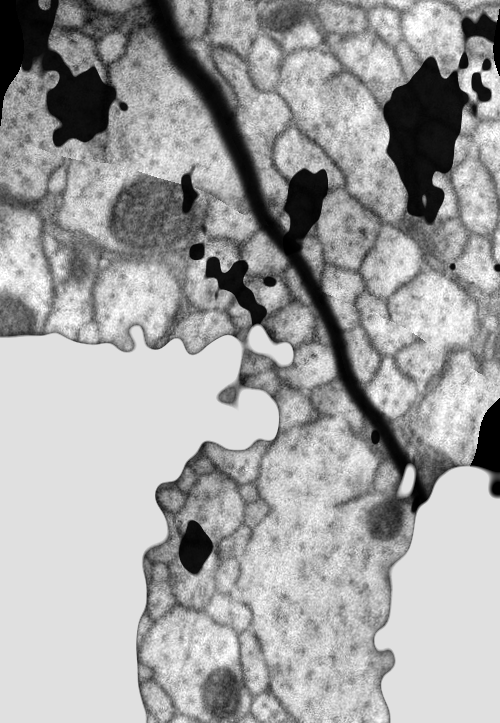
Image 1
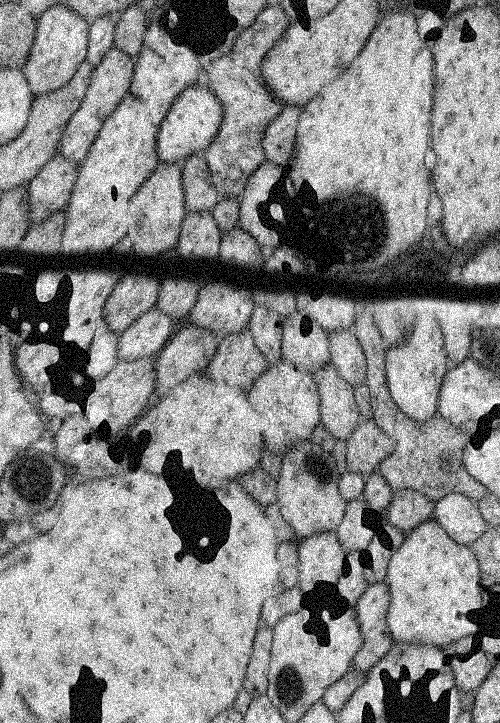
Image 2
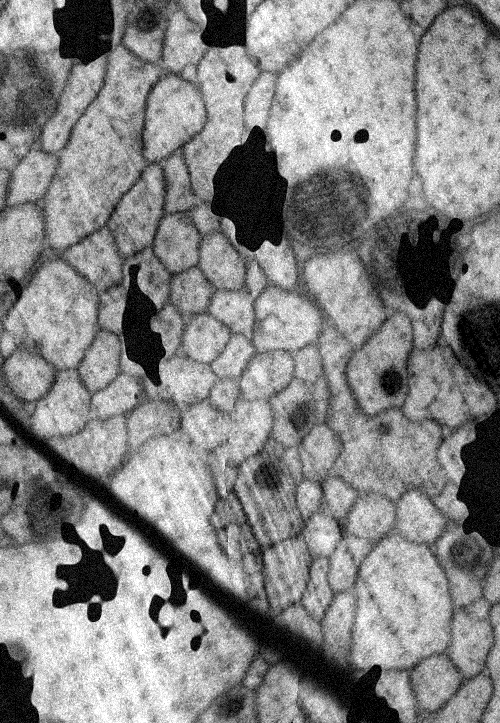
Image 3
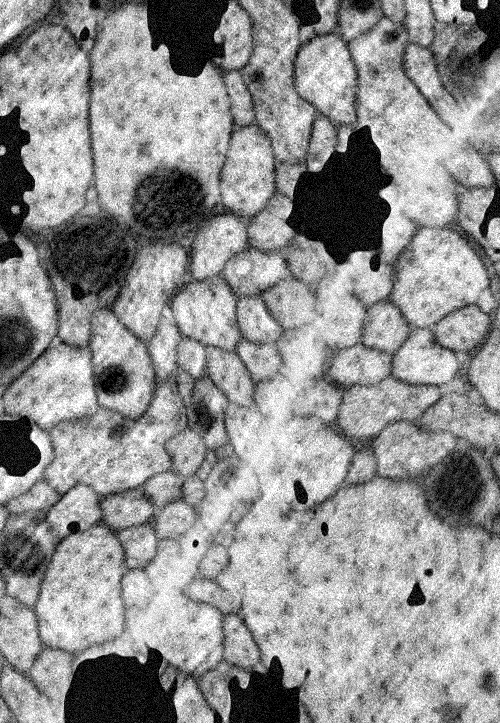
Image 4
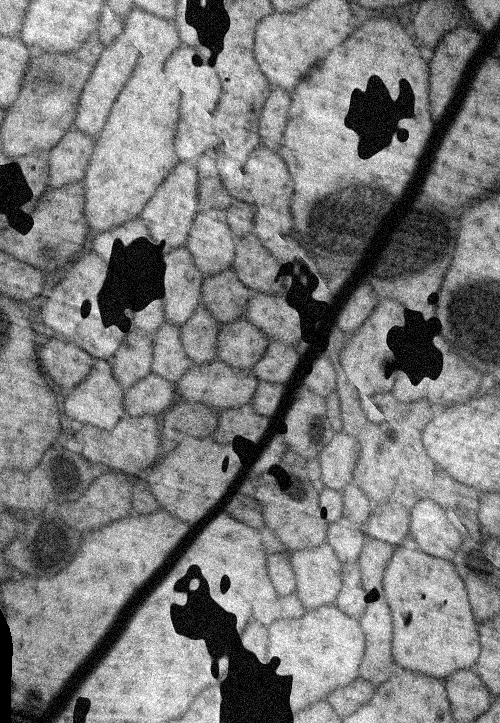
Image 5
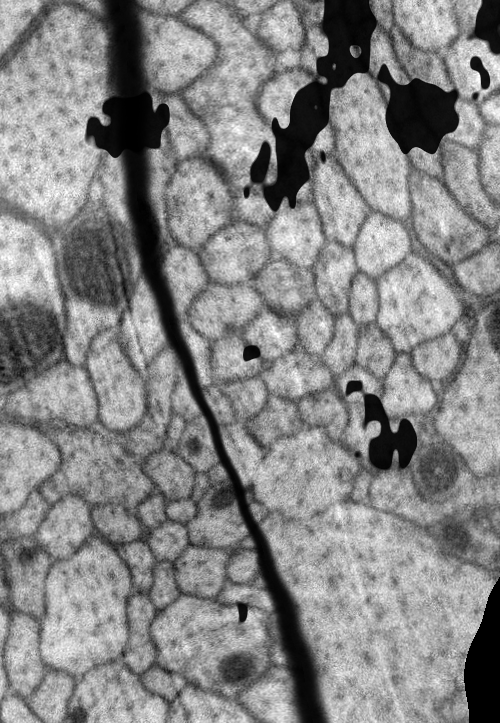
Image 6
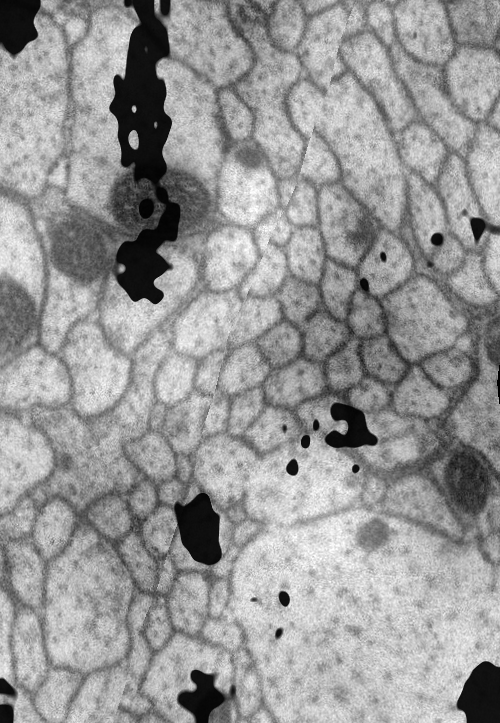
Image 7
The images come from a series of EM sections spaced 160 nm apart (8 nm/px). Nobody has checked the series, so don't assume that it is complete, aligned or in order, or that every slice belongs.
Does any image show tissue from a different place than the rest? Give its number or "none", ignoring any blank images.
none

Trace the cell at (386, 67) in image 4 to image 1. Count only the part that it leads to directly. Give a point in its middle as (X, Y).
(333, 109)

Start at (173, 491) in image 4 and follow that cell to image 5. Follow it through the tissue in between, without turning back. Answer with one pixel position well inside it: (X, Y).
(356, 507)

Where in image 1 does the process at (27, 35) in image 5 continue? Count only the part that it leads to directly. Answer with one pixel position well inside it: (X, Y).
(435, 30)

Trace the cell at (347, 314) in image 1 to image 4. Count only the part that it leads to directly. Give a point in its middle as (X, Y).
(374, 287)

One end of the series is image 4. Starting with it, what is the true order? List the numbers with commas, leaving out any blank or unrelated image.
4, 3, 5, 6, 2, 7, 1

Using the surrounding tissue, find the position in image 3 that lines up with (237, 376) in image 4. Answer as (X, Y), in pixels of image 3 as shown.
(252, 369)

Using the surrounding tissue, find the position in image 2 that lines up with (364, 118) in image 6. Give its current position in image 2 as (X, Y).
(113, 158)

